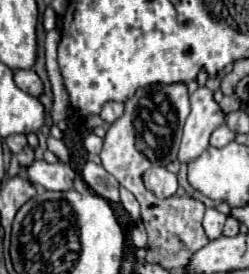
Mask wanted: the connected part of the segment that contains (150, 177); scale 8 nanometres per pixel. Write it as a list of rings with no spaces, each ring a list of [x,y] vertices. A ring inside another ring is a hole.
[[[152,168],[144,174],[144,184],[152,190],[158,198],[170,198],[178,190],[176,174],[168,172],[166,168]]]

